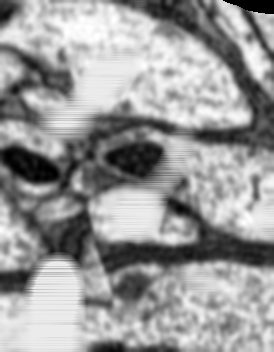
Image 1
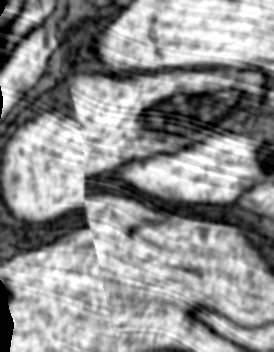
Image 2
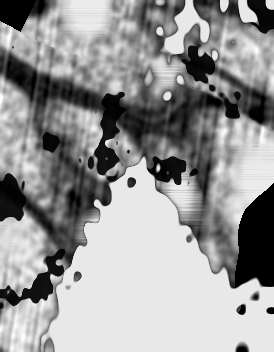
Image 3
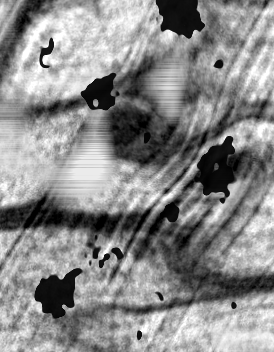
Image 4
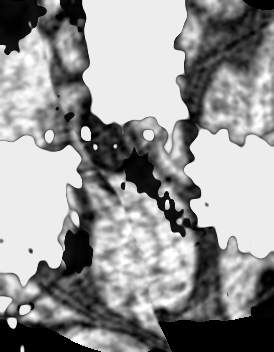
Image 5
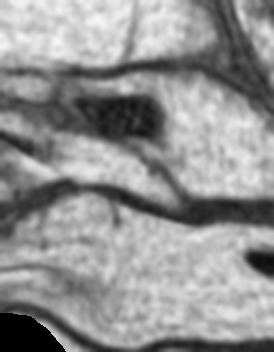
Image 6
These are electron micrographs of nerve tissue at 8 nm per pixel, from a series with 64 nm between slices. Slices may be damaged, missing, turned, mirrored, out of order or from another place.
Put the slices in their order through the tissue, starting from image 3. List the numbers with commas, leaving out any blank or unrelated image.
3, 4, 1, 5, 6, 2

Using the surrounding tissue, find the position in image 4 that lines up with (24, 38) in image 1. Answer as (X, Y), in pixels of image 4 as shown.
(225, 39)

